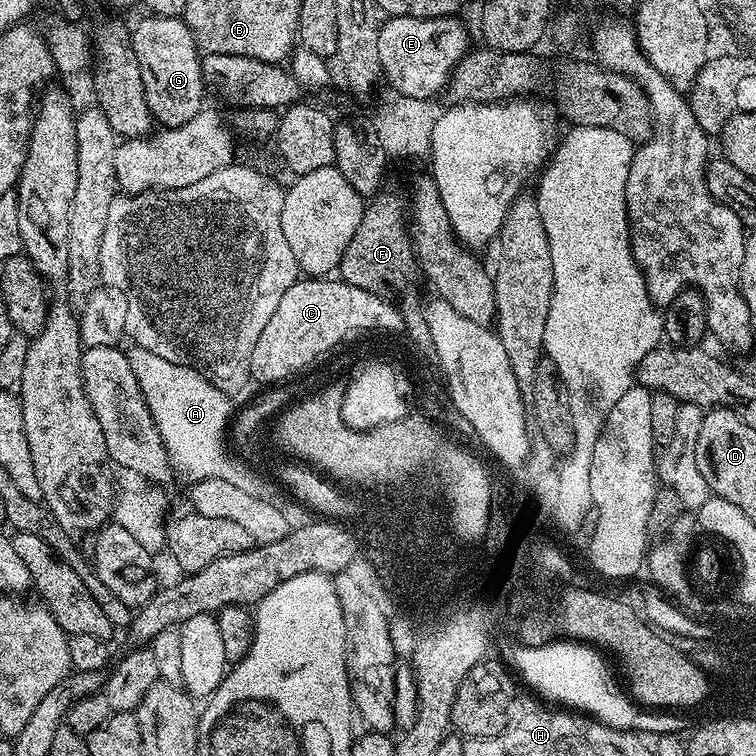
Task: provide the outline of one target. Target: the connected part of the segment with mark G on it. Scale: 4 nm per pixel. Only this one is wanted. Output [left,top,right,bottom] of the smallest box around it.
[131,14,206,129]

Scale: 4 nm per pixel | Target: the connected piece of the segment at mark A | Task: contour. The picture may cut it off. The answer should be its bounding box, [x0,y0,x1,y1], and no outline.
[127,347,249,487]

